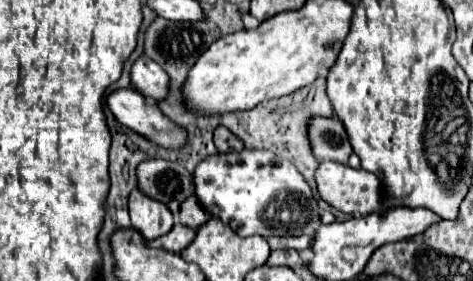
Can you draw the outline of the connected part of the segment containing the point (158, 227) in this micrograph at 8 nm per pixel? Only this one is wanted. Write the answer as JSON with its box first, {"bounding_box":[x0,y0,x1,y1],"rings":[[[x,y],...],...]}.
{"bounding_box":[128,189,174,241],"rings":[[[134,189],[128,199],[130,207],[130,219],[132,225],[148,239],[152,241],[154,237],[162,237],[174,227],[174,217],[170,209],[164,203],[158,203],[156,199],[150,199],[142,191]]]}

